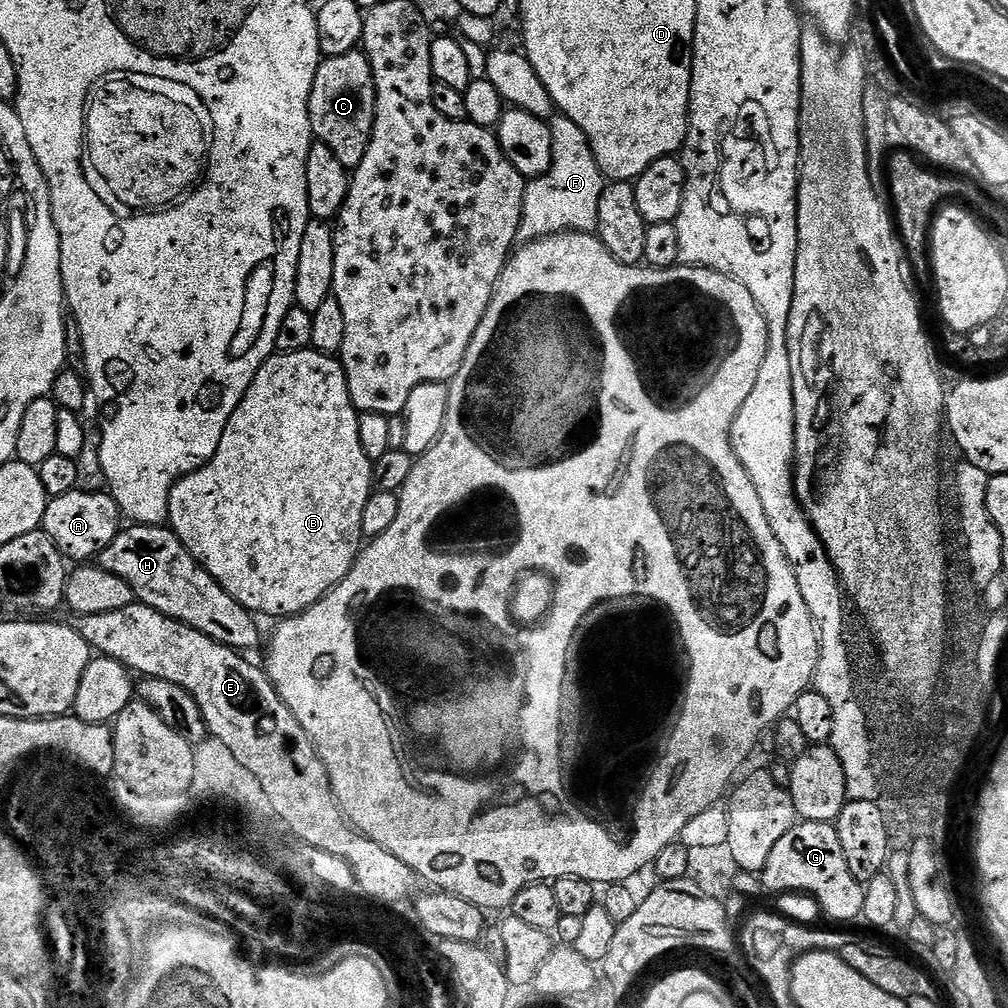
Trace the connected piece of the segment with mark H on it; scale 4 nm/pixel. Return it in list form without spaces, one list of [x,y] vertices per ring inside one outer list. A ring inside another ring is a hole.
[[[138,523],[128,527],[117,532],[110,546],[100,551],[99,567],[127,582],[139,603],[206,634],[214,642],[237,650],[259,646],[257,617],[222,590],[220,583],[182,546],[171,527]]]

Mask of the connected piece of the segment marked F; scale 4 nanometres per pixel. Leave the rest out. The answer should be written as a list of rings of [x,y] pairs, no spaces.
[[[563,114],[551,117],[552,168],[545,176],[527,181],[524,189],[524,213],[520,219],[519,239],[524,242],[556,236],[560,232],[590,232],[598,229],[598,206],[606,187],[606,178],[588,145],[586,134]]]

